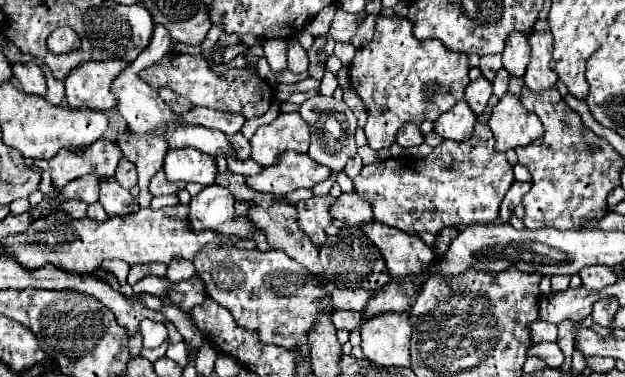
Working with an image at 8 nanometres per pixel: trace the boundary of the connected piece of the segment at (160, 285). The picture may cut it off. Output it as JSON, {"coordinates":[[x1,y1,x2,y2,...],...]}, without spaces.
{"coordinates":[[147,276,143,280,139,280,133,290,135,292,147,292,147,294,155,294,155,296,163,296,167,292,171,284,165,280,165,278,159,278,159,276]]}

